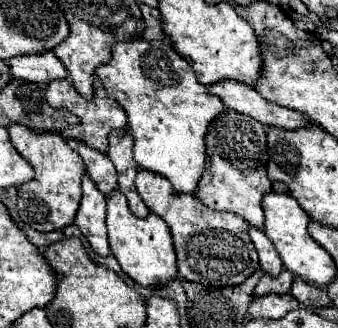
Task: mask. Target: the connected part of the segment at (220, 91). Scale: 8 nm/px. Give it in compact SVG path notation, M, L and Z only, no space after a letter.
M224 79L220 83L208 85L208 91L212 95L218 95L226 107L230 107L238 113L250 115L268 127L274 125L274 127L284 127L284 129L298 129L308 123L308 119L302 117L302 113L280 107L272 101L266 101L250 85L240 83L240 81Z

